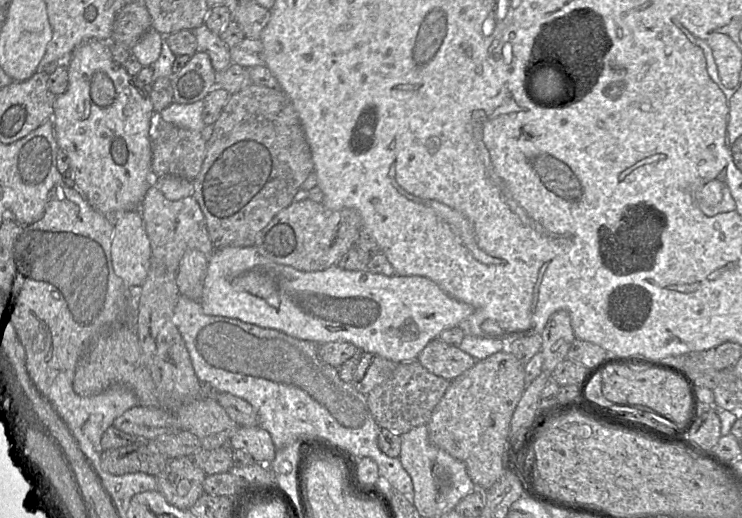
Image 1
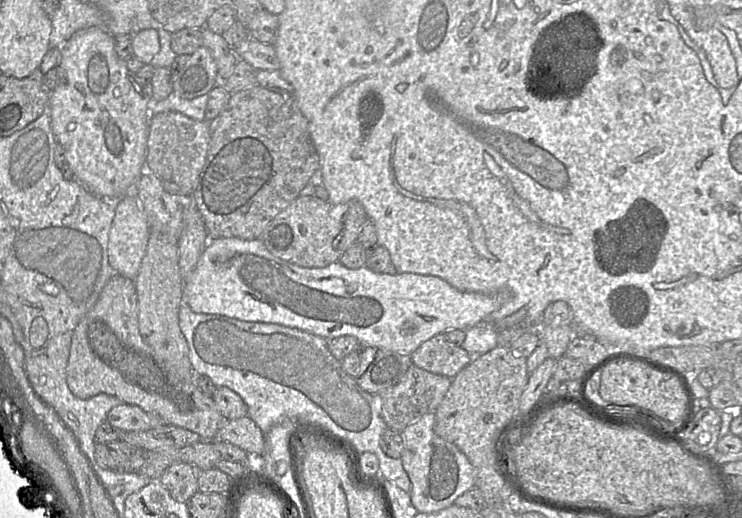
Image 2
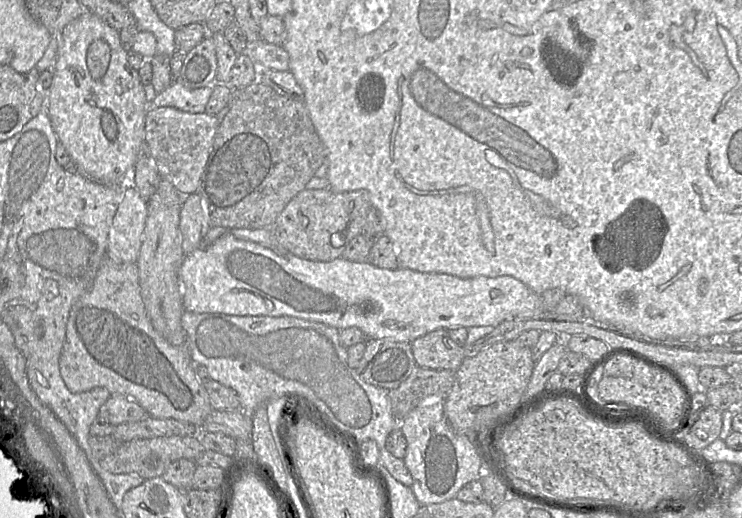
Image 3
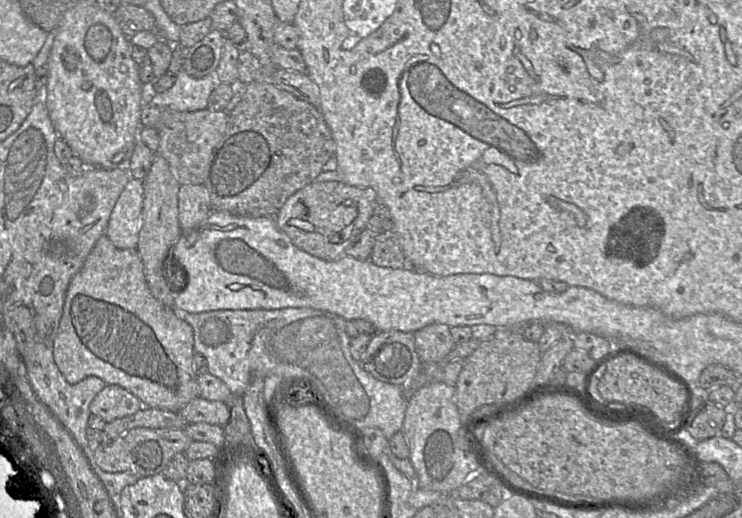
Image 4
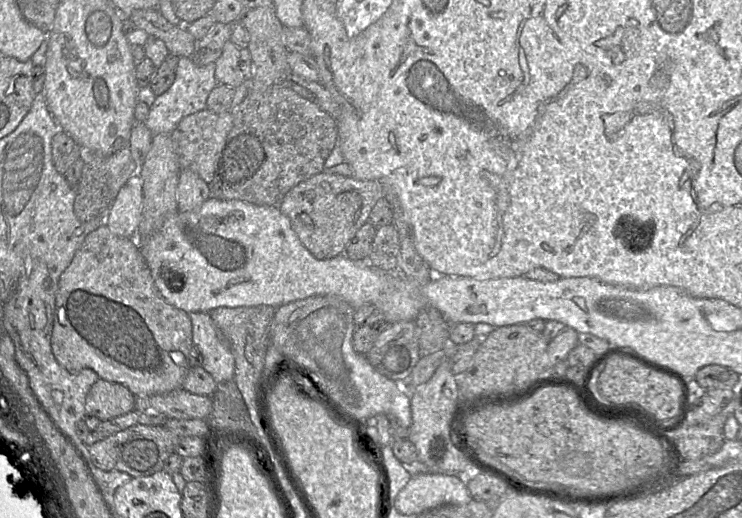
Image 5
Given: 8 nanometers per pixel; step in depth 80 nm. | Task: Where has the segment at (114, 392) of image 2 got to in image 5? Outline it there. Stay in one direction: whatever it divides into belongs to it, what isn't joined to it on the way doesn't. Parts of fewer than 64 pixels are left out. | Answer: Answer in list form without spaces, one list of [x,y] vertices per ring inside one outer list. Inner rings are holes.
[[[103,224],[88,234],[81,247],[75,253],[70,265],[60,276],[56,292],[51,347],[58,363],[70,373],[77,373],[82,369],[90,368],[101,379],[127,387],[135,397],[148,397],[154,394],[165,394],[181,388],[182,382],[190,369],[189,351],[192,347],[192,323],[187,312],[172,306],[159,294],[150,270],[140,252],[136,237],[123,238],[117,236],[111,232],[106,224]]]

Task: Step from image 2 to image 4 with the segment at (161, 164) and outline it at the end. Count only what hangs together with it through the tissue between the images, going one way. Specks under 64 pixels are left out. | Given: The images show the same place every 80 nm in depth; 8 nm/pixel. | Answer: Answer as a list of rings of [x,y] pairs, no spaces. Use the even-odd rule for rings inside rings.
[[[144,105],[140,120],[141,127],[153,128],[158,132],[160,142],[154,153],[168,162],[180,185],[204,184],[213,161],[214,149],[225,132],[228,114],[223,110],[180,112],[168,107]]]

